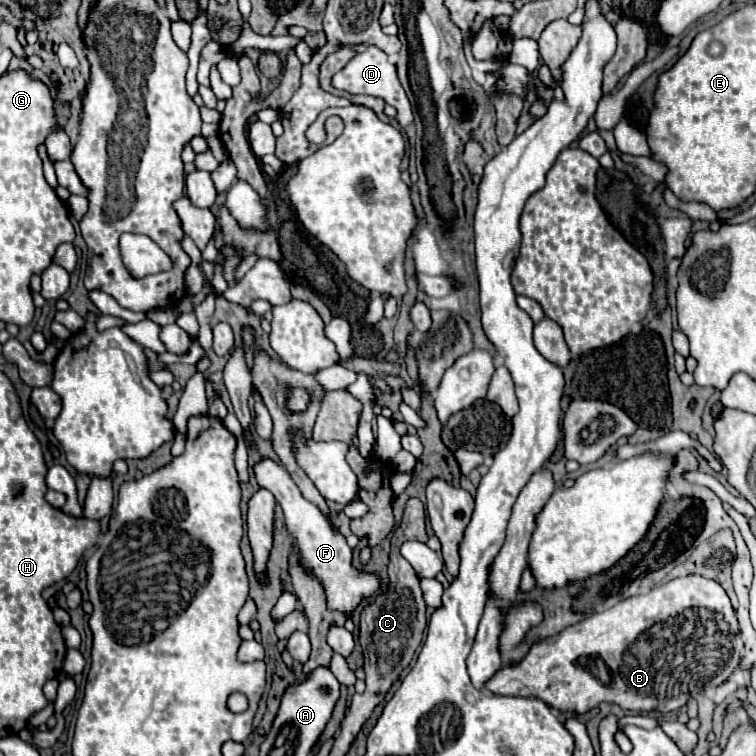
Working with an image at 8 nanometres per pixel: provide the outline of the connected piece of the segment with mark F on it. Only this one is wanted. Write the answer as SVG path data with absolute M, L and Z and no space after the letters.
M264 459L254 469L256 469L258 483L264 489L268 489L276 497L276 501L280 503L284 517L286 517L286 529L288 529L288 535L292 539L292 545L298 547L300 563L306 571L312 571L316 575L316 579L320 581L320 585L324 587L328 609L340 611L350 619L354 609L364 599L368 599L376 591L380 591L380 587L382 587L380 575L378 573L366 573L364 569L352 565L352 553L354 551L346 543L344 535L332 527L330 519L314 503L310 503L302 497L300 489L296 487L292 477L288 475L288 471L280 463Z

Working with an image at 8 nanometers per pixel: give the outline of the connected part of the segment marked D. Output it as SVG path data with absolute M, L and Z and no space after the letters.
M368 47L364 53L358 53L338 75L334 75L332 85L336 89L348 91L348 93L360 93L360 95L376 95L382 97L388 105L398 109L398 121L402 127L414 123L414 115L412 115L412 105L408 101L406 91L402 89L398 75L396 75L396 67L388 61L388 55L384 51L380 51L378 47Z

